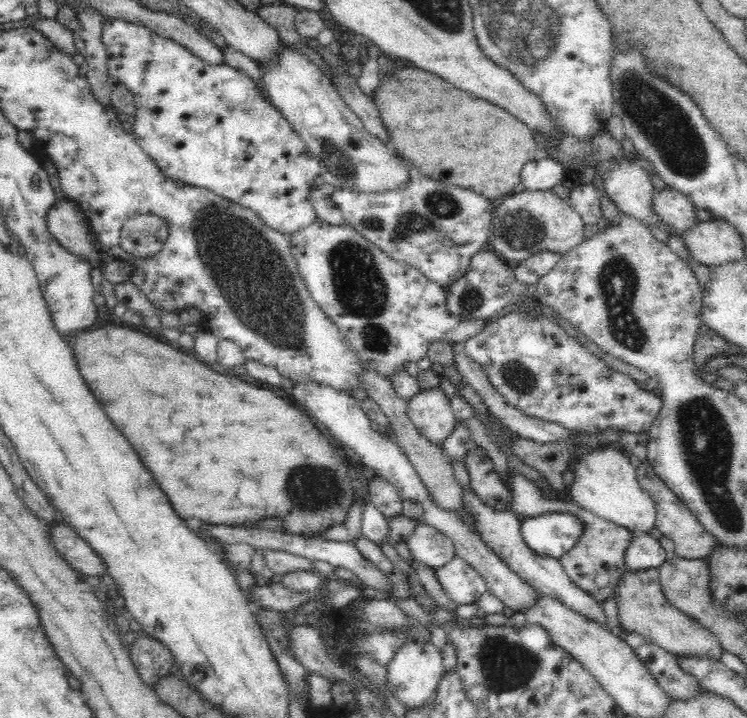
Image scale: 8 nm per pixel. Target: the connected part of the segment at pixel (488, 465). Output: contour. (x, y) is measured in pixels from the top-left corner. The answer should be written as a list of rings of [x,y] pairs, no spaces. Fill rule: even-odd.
[[[476,445],[466,452],[465,467],[470,475],[471,490],[479,499],[494,510],[509,509],[511,499],[508,489],[500,476],[494,471],[492,459],[486,450]]]

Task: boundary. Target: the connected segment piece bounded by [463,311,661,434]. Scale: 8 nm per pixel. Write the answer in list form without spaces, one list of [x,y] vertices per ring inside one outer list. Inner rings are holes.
[[[503,312],[484,331],[463,343],[464,352],[487,372],[492,387],[526,415],[555,422],[571,432],[619,428],[632,434],[647,433],[657,420],[661,398],[646,391],[630,375],[606,366],[548,318]]]

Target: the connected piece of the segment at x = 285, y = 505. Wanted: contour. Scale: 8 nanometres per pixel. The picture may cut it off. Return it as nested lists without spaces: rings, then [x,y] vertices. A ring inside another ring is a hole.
[[[102,326],[102,328],[92,328],[86,332],[76,332],[65,340],[72,347],[73,357],[78,370],[86,386],[90,384],[102,388],[102,394],[106,396],[106,414],[112,420],[112,424],[128,438],[132,448],[138,452],[140,460],[144,466],[152,472],[154,480],[158,486],[164,490],[164,494],[170,498],[174,512],[190,522],[201,522],[204,524],[224,525],[224,526],[248,526],[262,522],[262,519],[276,517],[283,525],[286,533],[294,535],[316,535],[325,532],[335,524],[344,524],[348,516],[348,510],[354,500],[354,490],[352,489],[352,479],[348,476],[348,467],[344,465],[340,454],[336,451],[336,444],[331,441],[331,437],[326,430],[314,423],[306,411],[293,401],[276,396],[272,390],[258,388],[248,382],[239,380],[234,371],[226,372],[220,368],[206,365],[204,362],[189,351],[173,343],[165,343],[160,339],[150,337],[144,333],[122,328],[120,326]]]

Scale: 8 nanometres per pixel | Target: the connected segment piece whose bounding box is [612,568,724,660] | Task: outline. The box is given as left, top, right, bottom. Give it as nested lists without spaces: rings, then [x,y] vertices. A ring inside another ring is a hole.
[[[658,568],[636,572],[624,570],[612,597],[617,602],[619,622],[626,631],[637,632],[676,656],[699,656],[716,660],[722,656],[724,649],[716,637],[705,626],[668,602],[658,582]]]

